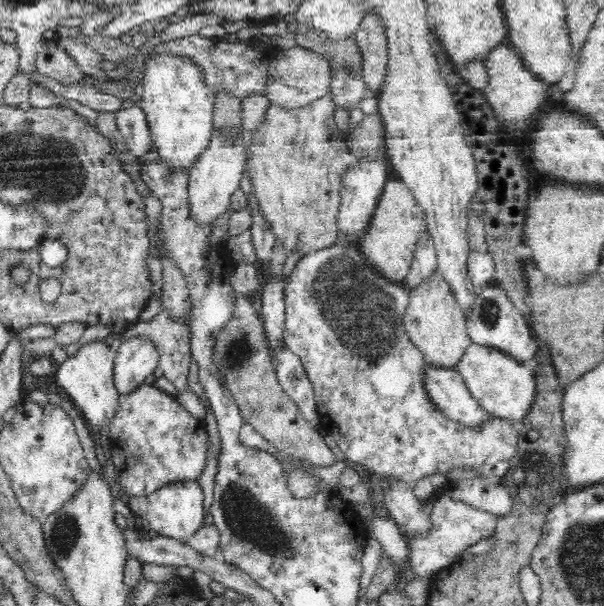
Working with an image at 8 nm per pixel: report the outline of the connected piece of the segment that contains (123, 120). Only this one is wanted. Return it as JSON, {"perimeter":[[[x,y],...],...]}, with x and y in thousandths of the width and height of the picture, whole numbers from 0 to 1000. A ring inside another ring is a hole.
{"perimeter":[[[222,172],[215,178],[195,182],[190,186],[190,198],[215,254],[227,261],[243,254],[250,243],[252,223],[235,177]]]}

